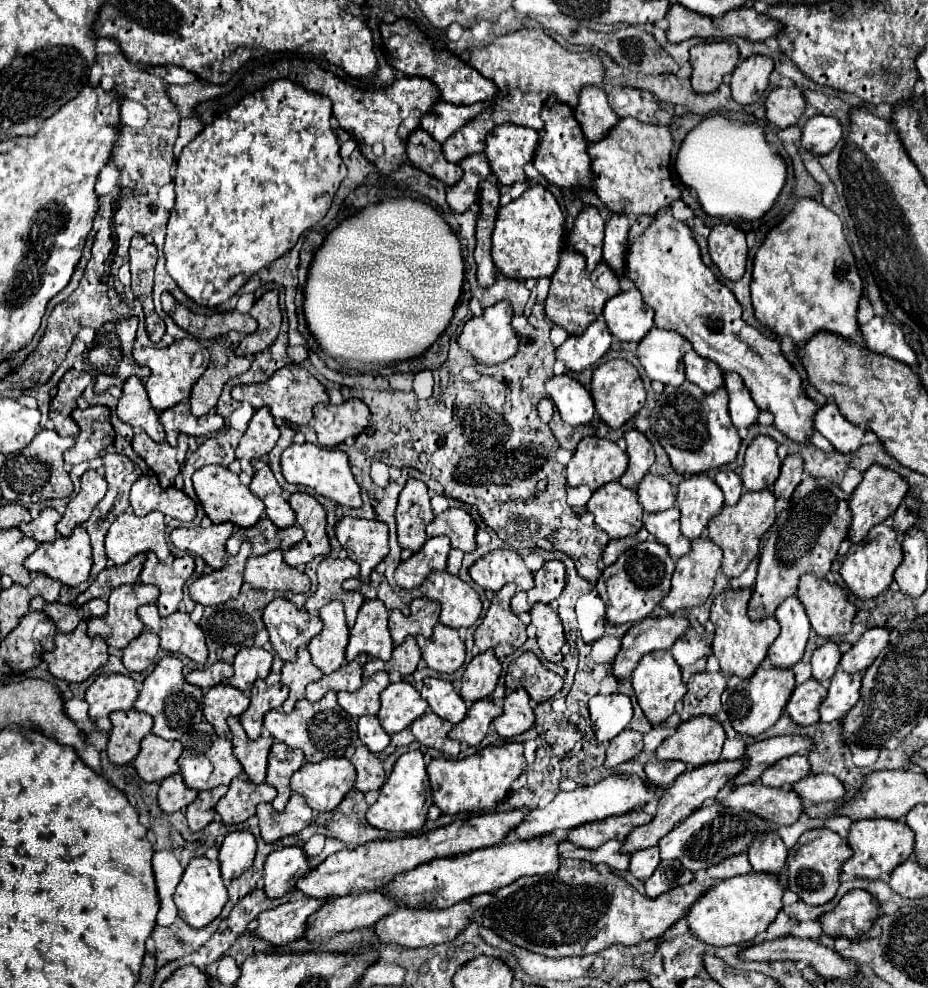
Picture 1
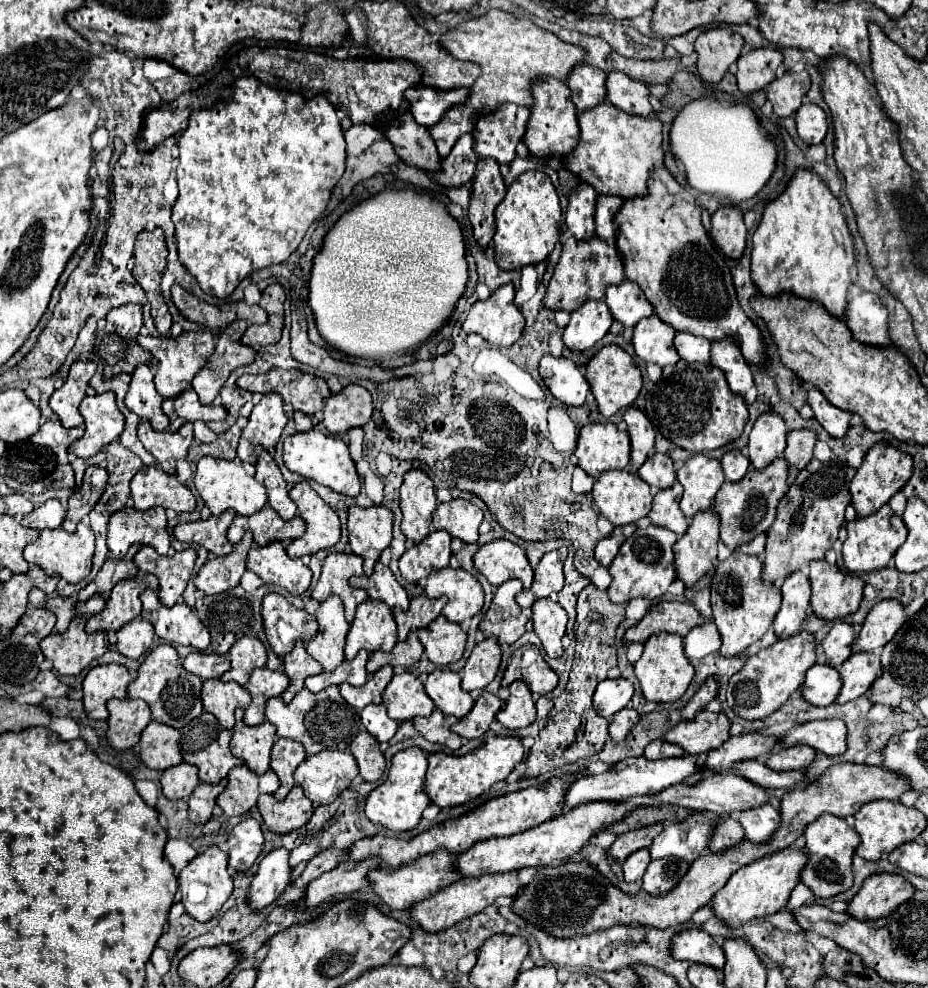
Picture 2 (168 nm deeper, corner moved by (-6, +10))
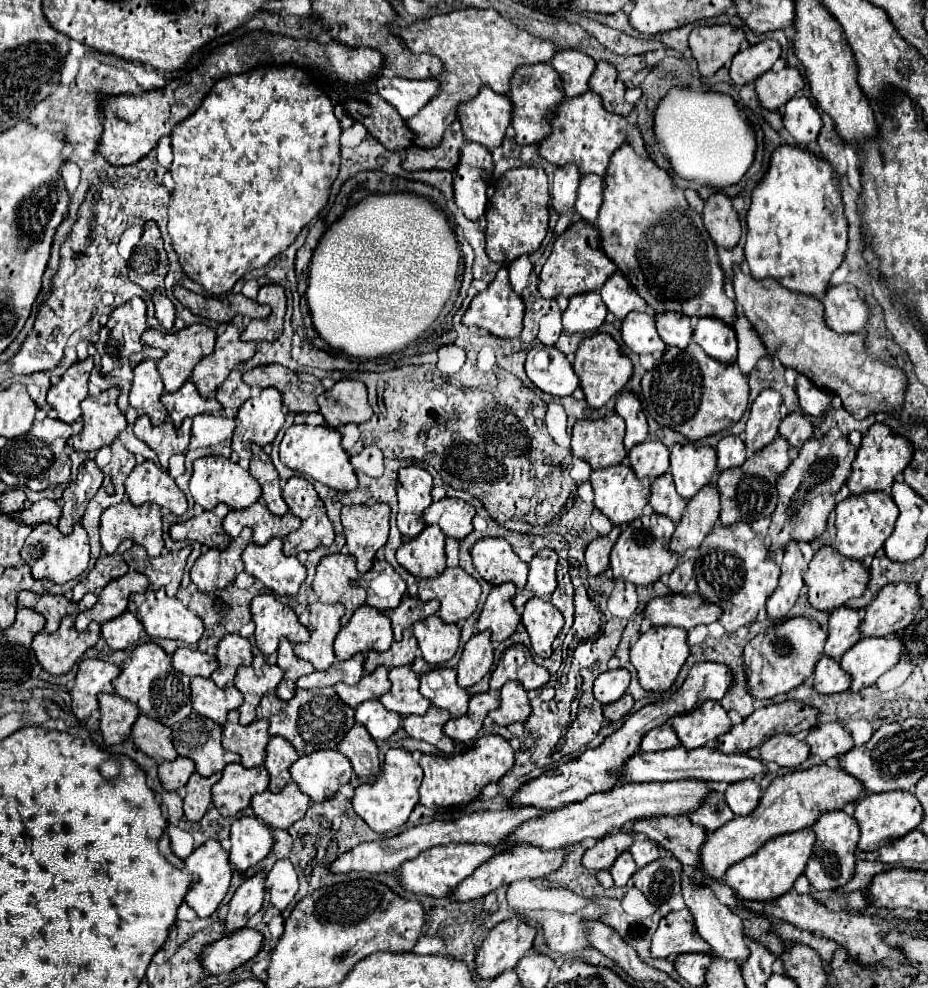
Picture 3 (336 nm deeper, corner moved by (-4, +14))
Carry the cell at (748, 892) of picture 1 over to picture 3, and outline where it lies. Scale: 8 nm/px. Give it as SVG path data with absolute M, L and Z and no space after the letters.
M811 830L783 834L777 840L773 838L773 842L761 846L761 850L757 854L731 866L725 874L725 882L733 888L733 892L739 900L755 900L755 902L777 900L779 896L789 892L793 888L793 882L803 874L811 848L813 848L813 842L815 842L815 834Z

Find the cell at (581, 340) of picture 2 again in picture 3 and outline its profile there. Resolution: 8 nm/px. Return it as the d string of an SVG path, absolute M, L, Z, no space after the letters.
M585 292L569 298L569 306L563 312L563 330L569 334L595 332L607 316L607 306L597 292Z

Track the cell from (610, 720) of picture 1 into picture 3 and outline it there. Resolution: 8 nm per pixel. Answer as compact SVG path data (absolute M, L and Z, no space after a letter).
M617 668L617 670L607 670L603 674L599 674L599 678L593 684L593 696L597 702L601 702L601 706L613 704L615 700L619 700L627 686L629 686L631 674L625 668Z

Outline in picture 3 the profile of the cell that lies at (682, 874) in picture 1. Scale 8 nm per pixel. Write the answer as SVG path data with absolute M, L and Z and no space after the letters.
M667 852L663 858L639 868L633 874L633 884L649 898L651 904L667 902L681 890L683 864Z

